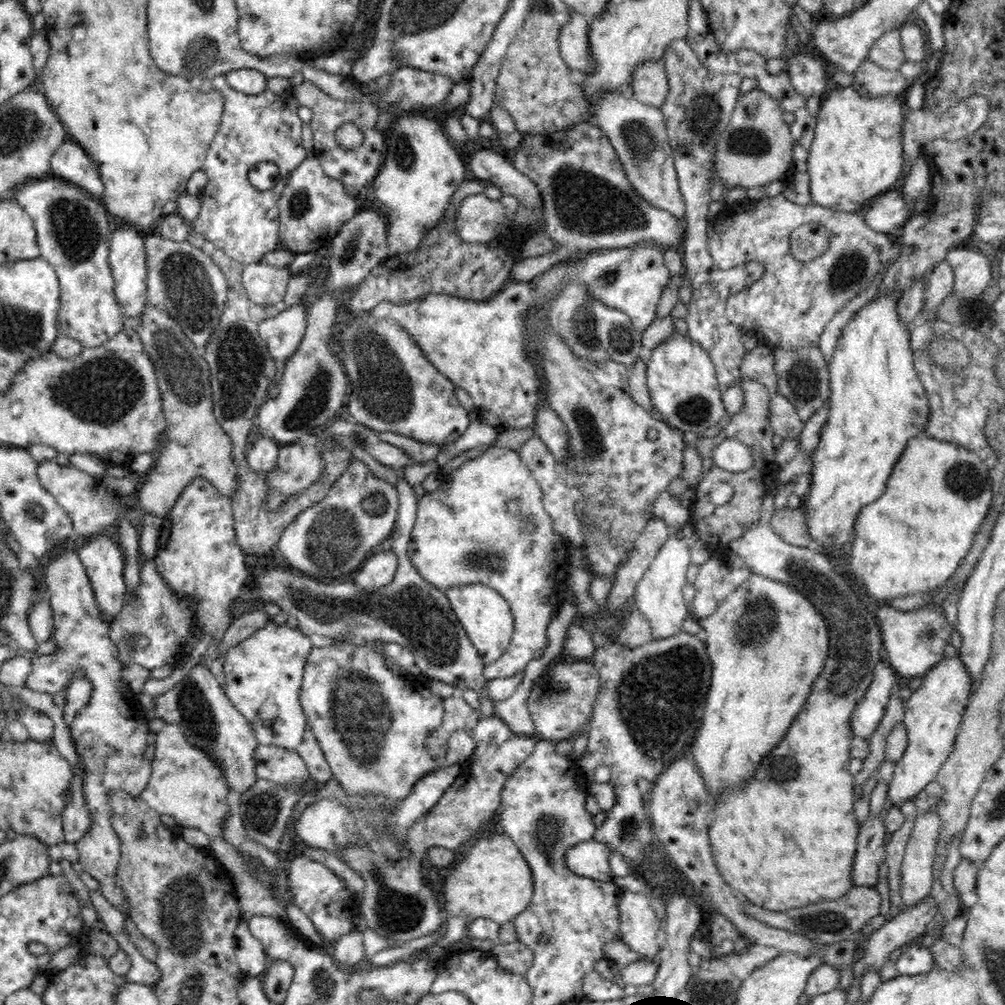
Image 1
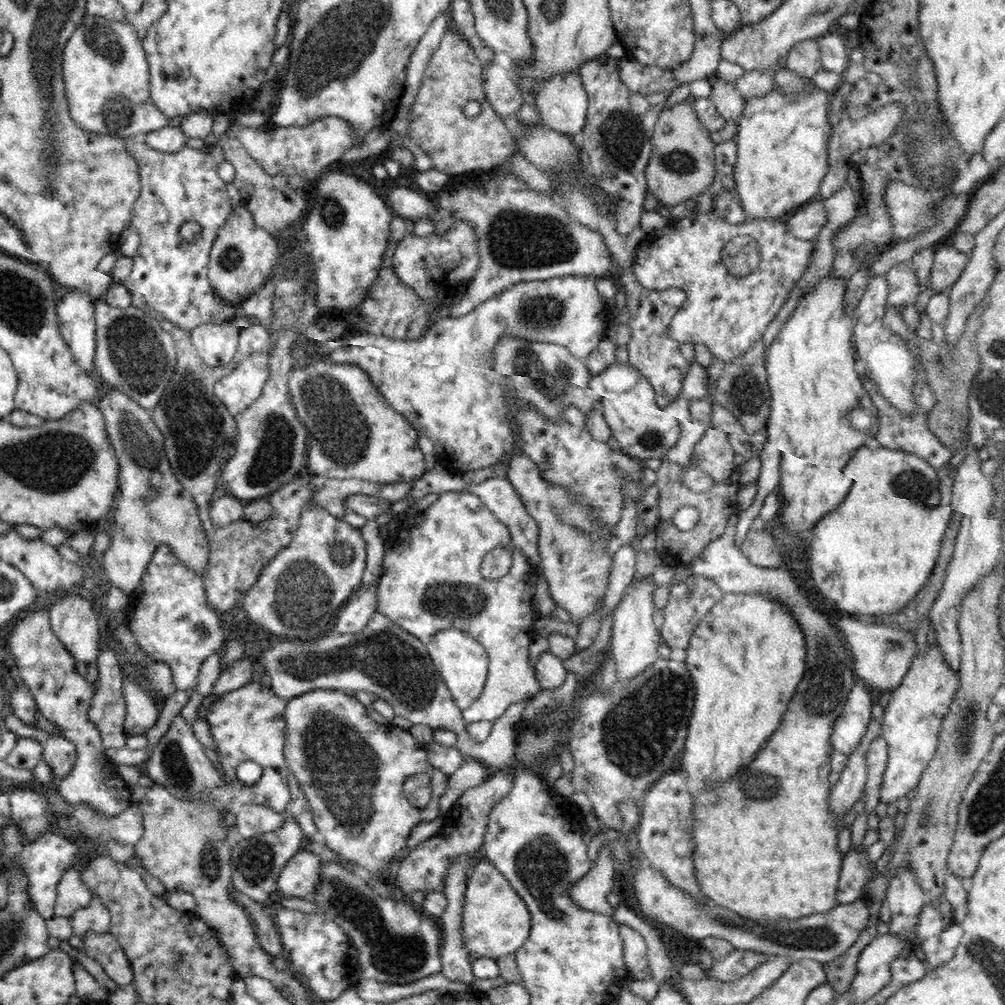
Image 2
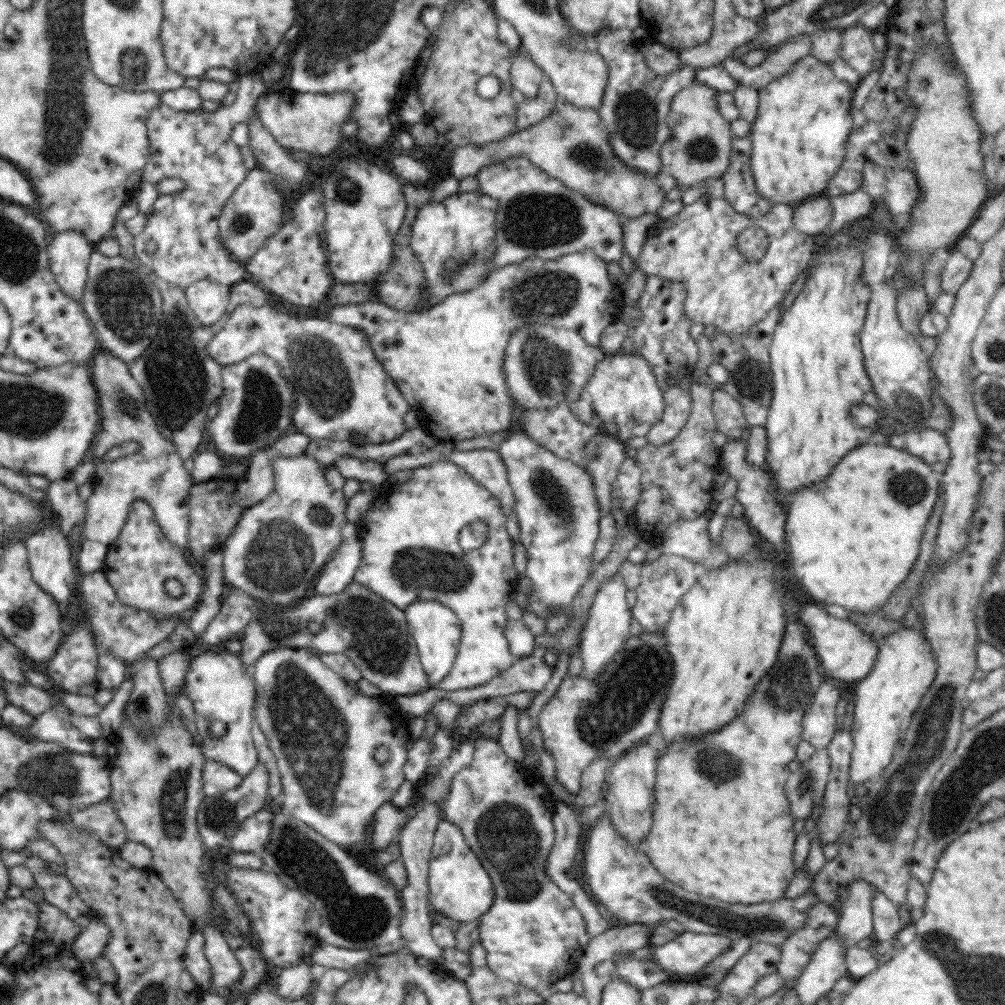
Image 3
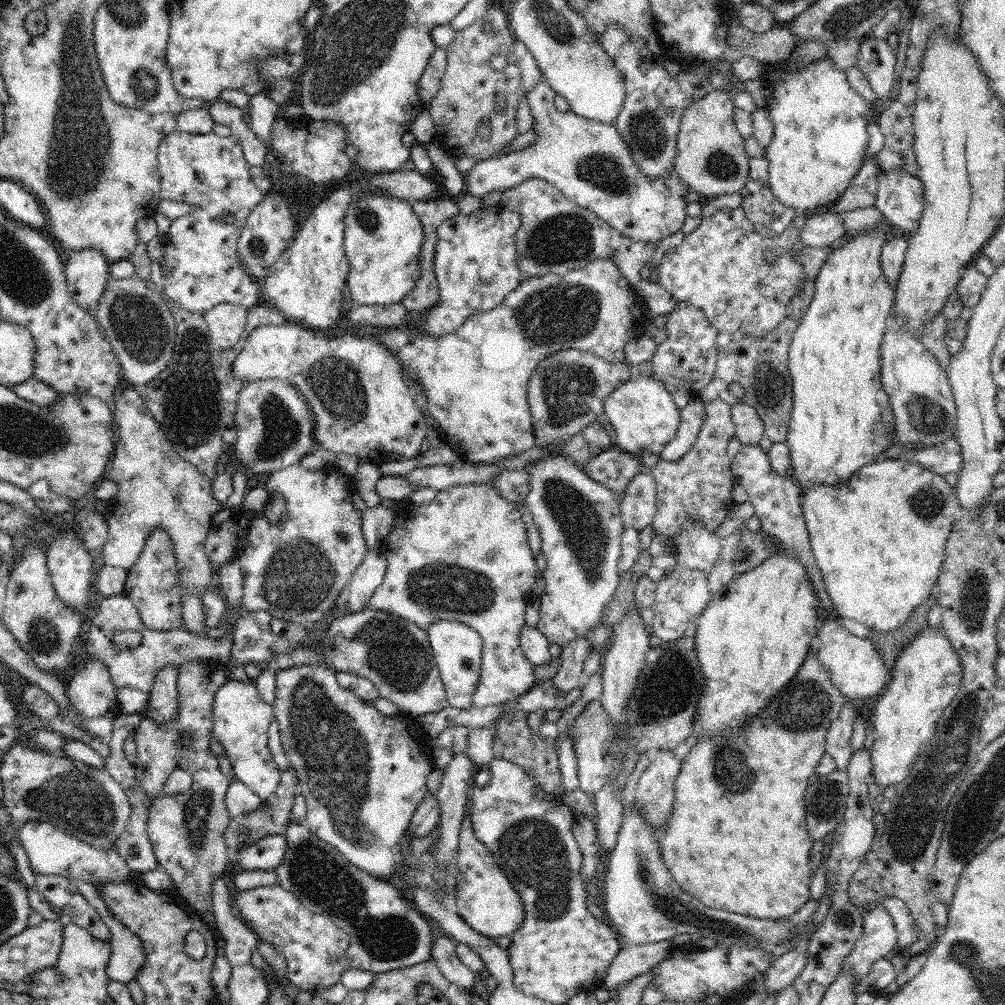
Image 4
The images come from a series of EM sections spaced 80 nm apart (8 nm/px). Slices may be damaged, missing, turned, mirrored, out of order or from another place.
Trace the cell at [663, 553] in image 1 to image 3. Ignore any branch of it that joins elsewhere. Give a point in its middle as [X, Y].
[606, 632]

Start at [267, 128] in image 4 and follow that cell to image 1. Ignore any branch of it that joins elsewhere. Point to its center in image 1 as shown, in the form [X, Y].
[244, 223]

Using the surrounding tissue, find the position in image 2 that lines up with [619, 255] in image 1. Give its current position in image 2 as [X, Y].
[549, 285]

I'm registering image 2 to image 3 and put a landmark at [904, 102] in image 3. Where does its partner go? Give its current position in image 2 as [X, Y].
[889, 104]

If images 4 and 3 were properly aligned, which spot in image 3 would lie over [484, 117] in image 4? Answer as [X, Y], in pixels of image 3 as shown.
[472, 98]

